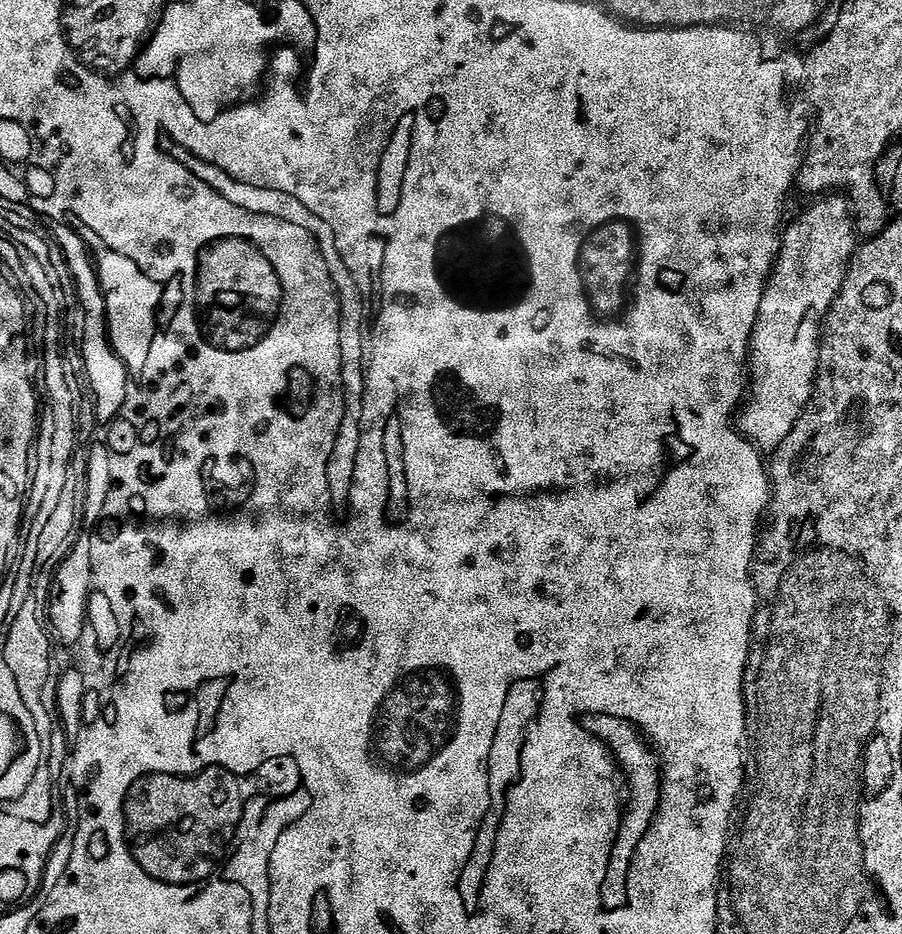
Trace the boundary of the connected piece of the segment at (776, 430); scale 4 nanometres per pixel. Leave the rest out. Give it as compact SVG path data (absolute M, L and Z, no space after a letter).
M828 194L817 200L820 201L810 205L789 228L787 225L783 229L780 254L764 288L762 306L758 306L750 353L750 398L745 399L739 409L738 427L764 454L771 454L778 446L782 446L790 430L794 430L801 412L812 401L816 371L820 365L822 325L840 293L844 274L858 247L858 229L847 195Z

